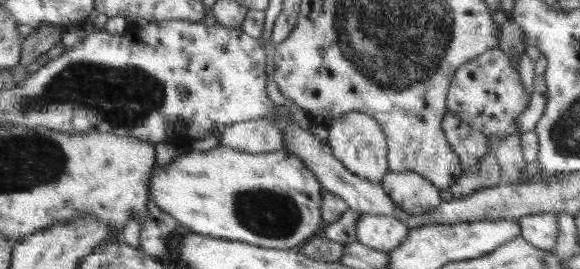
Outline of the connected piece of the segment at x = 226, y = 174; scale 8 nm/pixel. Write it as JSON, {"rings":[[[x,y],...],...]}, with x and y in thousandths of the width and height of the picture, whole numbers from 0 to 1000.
{"rings":[[[378,539],[357,561],[326,561],[283,617],[267,606],[259,651],[255,729],[262,732],[269,770],[329,862],[467,926],[509,926],[548,874],[557,818],[552,781],[555,710],[540,639],[497,554],[433,569]]]}

